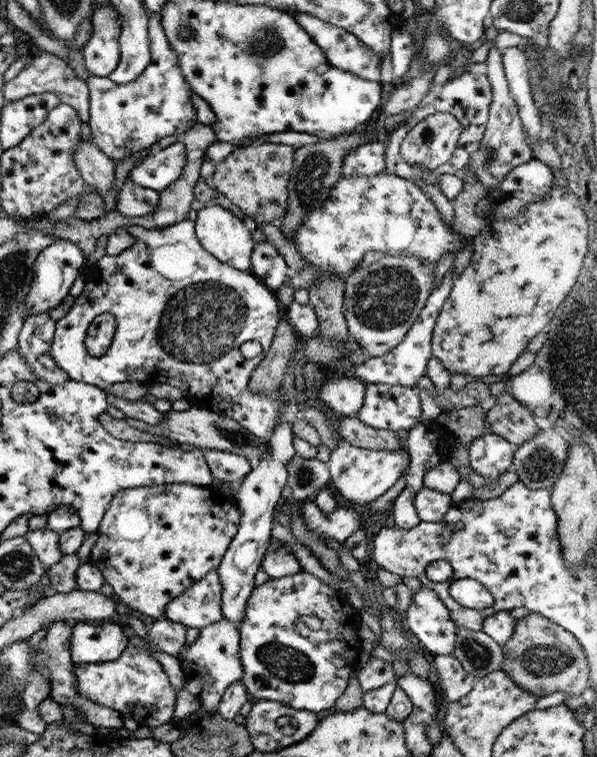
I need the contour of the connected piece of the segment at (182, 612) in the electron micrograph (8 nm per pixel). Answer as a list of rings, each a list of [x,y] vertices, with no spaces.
[[[217,568],[171,601],[164,617],[190,628],[204,628],[221,617],[221,581]]]

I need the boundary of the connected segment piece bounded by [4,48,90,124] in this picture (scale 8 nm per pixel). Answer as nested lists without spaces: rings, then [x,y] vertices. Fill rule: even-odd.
[[[34,48],[33,58],[24,66],[22,72],[17,74],[16,78],[5,82],[4,95],[6,102],[14,102],[24,99],[25,96],[44,94],[45,92],[55,92],[58,98],[64,104],[73,105],[81,114],[82,123],[89,123],[89,85],[78,77],[74,67],[59,57]]]

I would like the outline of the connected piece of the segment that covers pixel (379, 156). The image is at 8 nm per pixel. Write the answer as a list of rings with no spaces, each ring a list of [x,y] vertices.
[[[372,141],[353,148],[342,161],[341,176],[376,176],[386,168],[386,142]]]

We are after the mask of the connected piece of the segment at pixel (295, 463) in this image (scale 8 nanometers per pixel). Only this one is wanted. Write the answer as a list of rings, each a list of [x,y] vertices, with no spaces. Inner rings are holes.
[[[294,456],[288,464],[288,473],[287,485],[292,489],[294,500],[299,503],[314,500],[331,480],[327,464],[317,458],[306,460]]]

